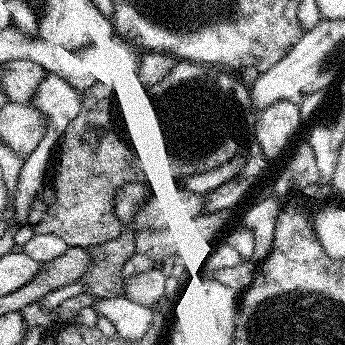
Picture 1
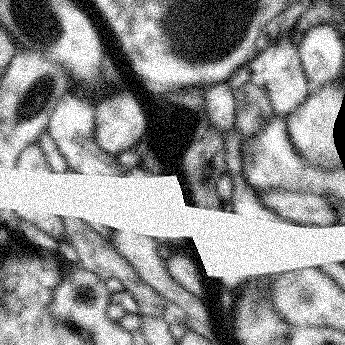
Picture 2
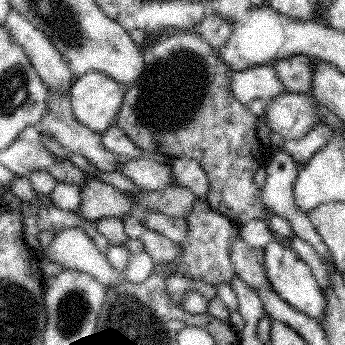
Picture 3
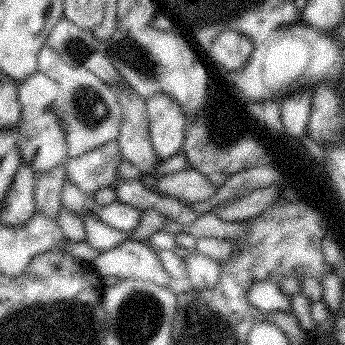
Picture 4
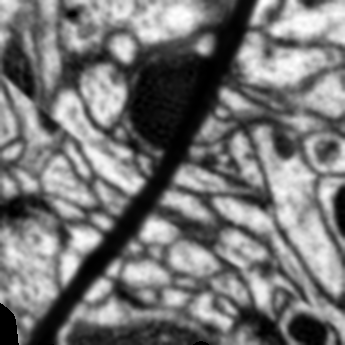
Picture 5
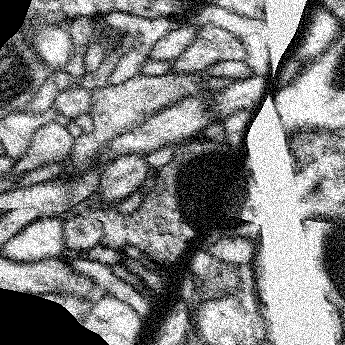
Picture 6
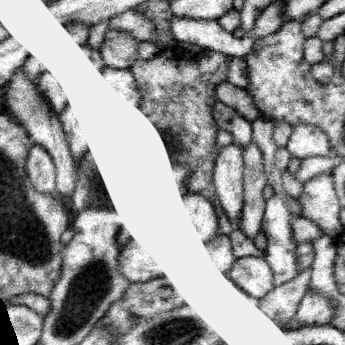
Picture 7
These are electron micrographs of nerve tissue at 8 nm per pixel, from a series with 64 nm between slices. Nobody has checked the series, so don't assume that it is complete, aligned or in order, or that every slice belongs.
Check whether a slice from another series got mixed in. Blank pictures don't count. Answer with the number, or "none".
none

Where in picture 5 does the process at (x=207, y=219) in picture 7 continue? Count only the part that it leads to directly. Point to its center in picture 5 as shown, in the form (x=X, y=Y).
(x=104, y=90)

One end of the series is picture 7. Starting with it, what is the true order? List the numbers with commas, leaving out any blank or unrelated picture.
7, 4, 3, 1, 6, 2, 5

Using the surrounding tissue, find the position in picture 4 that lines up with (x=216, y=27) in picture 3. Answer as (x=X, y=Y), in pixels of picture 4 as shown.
(x=241, y=53)

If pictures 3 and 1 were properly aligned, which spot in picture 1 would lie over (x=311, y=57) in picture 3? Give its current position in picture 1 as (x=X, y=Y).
(x=19, y=57)

